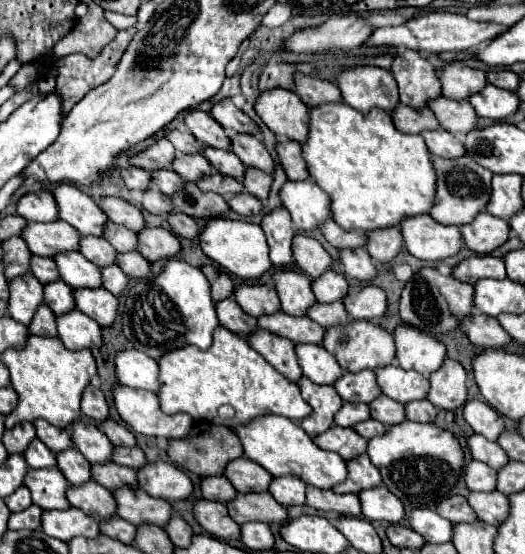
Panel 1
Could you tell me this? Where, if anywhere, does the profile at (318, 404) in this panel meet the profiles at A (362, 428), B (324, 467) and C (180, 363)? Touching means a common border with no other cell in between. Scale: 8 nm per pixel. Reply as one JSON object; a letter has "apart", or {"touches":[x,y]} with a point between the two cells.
{"A":"apart","B":{"touches":[305,431]},"C":{"touches":[304,401]}}

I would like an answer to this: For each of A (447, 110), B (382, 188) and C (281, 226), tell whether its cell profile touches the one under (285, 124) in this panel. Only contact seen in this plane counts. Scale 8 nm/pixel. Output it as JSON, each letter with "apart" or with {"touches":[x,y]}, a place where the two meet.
{"A":"apart","B":{"touches":[307,125]},"C":"apart"}

